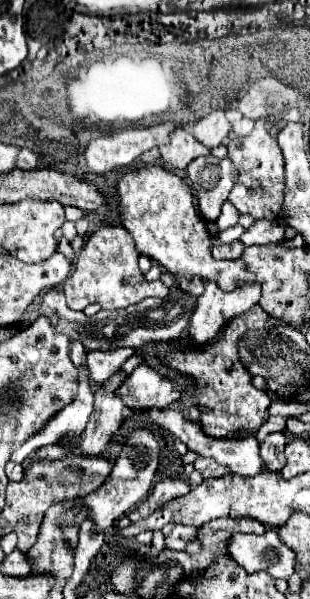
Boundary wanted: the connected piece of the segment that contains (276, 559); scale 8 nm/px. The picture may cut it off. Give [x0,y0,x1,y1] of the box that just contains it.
[228,528,294,578]

